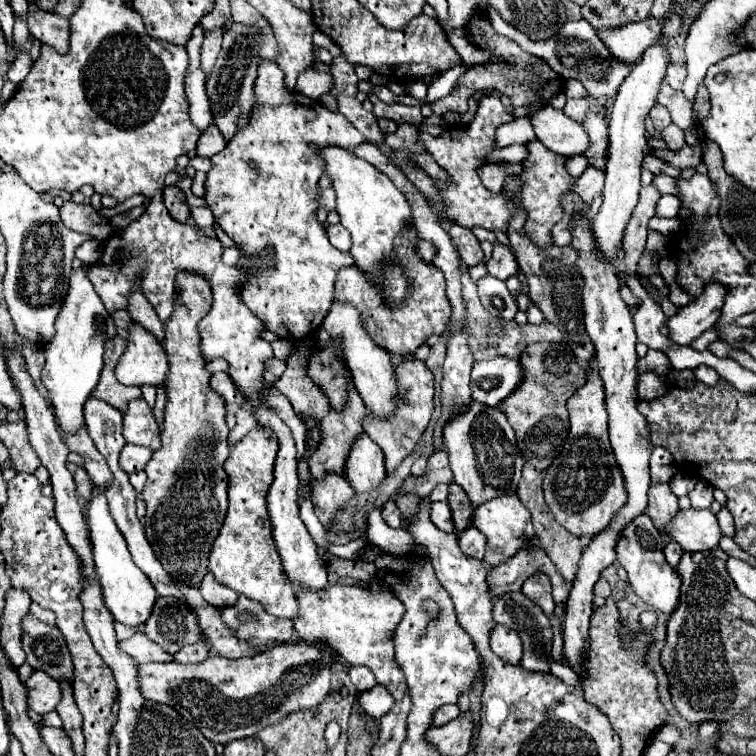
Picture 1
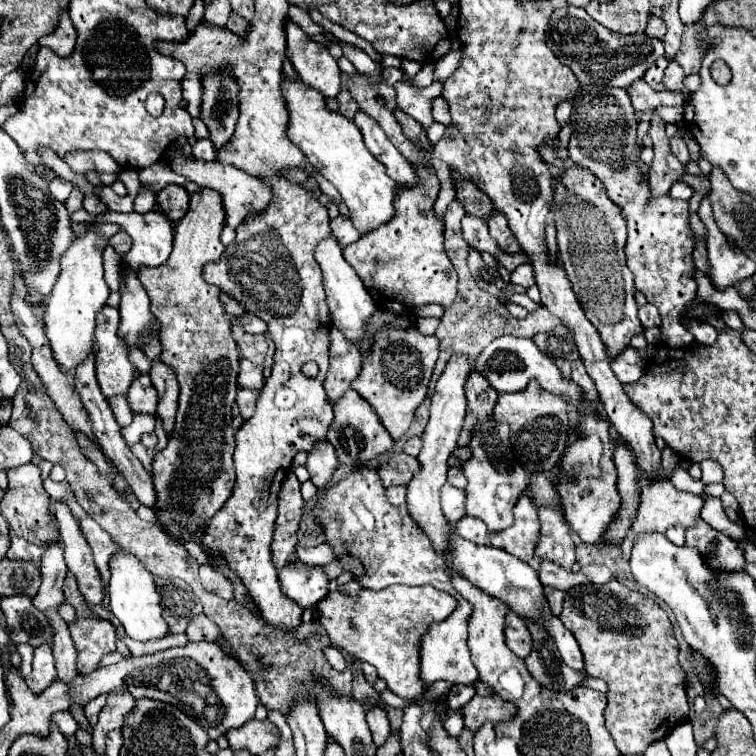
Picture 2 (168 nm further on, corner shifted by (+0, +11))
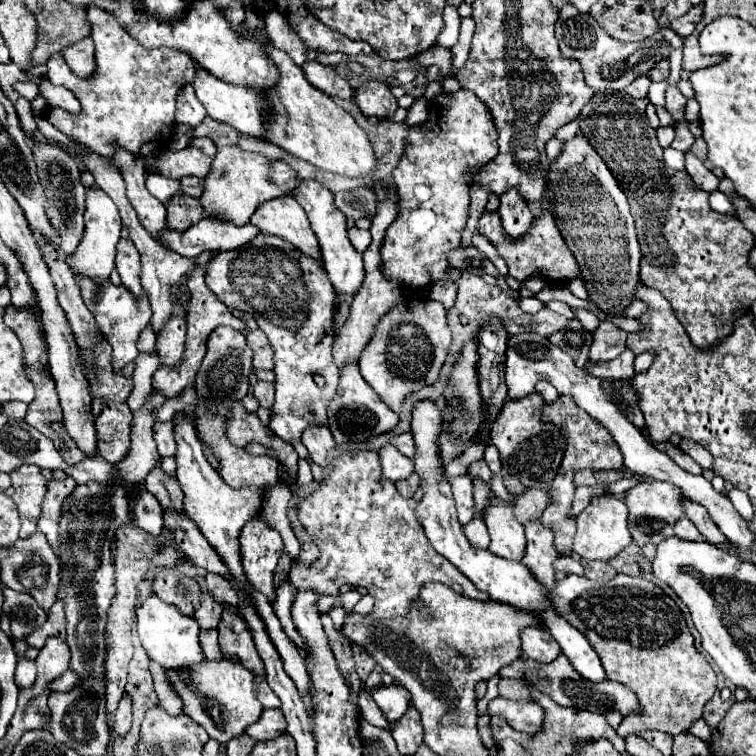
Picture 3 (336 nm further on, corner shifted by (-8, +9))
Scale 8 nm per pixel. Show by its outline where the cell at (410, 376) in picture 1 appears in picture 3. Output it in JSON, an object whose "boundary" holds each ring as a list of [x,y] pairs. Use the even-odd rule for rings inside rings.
{"boundary":[[[413,299],[395,305],[385,319],[375,327],[375,335],[359,359],[363,379],[381,397],[381,401],[401,415],[401,407],[407,395],[415,391],[415,383],[433,385],[439,379],[441,367],[449,355],[451,331],[445,319],[447,311],[437,301]]]}

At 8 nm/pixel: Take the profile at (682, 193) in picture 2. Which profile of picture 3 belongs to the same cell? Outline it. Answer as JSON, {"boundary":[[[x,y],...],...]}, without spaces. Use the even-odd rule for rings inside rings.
{"boundary":[[[721,191],[709,193],[709,205],[711,205],[713,209],[717,209],[719,213],[731,213],[731,215],[735,215],[735,213],[731,211],[731,201],[729,201],[729,197],[723,195]]]}

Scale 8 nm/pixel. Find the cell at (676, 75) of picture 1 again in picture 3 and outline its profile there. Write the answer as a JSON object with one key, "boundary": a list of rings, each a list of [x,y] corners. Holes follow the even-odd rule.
{"boundary":[[[677,83],[669,85],[669,89],[667,89],[667,93],[665,93],[665,109],[667,109],[667,111],[673,115],[675,123],[685,121],[685,117],[683,117],[685,103],[687,103],[687,99],[685,99],[685,97],[683,97],[683,93],[679,91]]]}

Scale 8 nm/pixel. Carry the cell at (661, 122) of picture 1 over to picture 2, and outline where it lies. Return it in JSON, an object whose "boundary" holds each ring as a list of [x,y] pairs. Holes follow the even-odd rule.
{"boundary":[[[655,113],[651,119],[651,129],[649,135],[653,139],[653,151],[655,159],[649,169],[649,183],[651,183],[651,195],[661,197],[669,193],[671,185],[681,179],[683,175],[683,165],[671,155],[669,149],[669,139],[665,137],[665,121]]]}

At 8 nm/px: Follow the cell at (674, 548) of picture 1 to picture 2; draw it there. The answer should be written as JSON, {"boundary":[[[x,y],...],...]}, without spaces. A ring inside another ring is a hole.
{"boundary":[[[671,525],[671,529],[665,531],[665,537],[675,545],[685,545],[685,529],[683,529],[683,525]]]}

